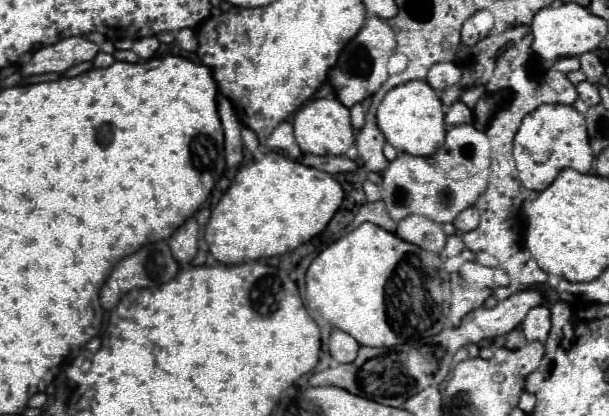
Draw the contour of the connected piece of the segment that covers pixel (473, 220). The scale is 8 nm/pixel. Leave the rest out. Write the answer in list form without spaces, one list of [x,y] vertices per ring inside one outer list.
[[[469,207],[469,209],[461,211],[461,213],[455,217],[453,223],[457,225],[457,229],[459,229],[461,233],[471,231],[471,229],[475,229],[475,227],[479,225],[479,211],[475,211],[475,207]]]

